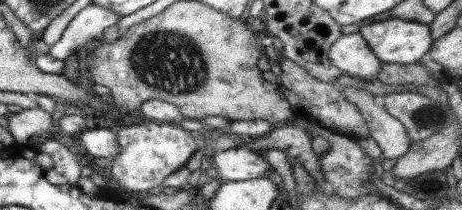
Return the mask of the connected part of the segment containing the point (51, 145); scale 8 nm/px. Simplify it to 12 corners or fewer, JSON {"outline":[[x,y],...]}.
{"outline":[[55,139],[39,151],[52,157],[52,168],[78,185],[81,155]]}

